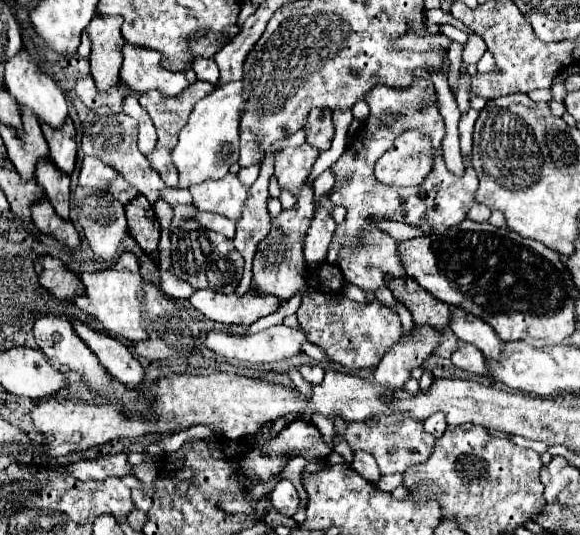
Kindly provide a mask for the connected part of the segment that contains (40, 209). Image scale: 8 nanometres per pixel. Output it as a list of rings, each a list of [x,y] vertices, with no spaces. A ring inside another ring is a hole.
[[[39,201],[39,203],[35,203],[35,205],[31,207],[31,215],[33,215],[35,227],[37,227],[41,233],[45,233],[45,235],[49,235],[49,237],[61,241],[63,245],[67,245],[67,247],[71,247],[71,249],[79,249],[79,247],[81,247],[81,239],[79,239],[77,229],[73,227],[73,223],[63,221],[63,219],[53,211],[53,207],[51,207],[49,201]]]

